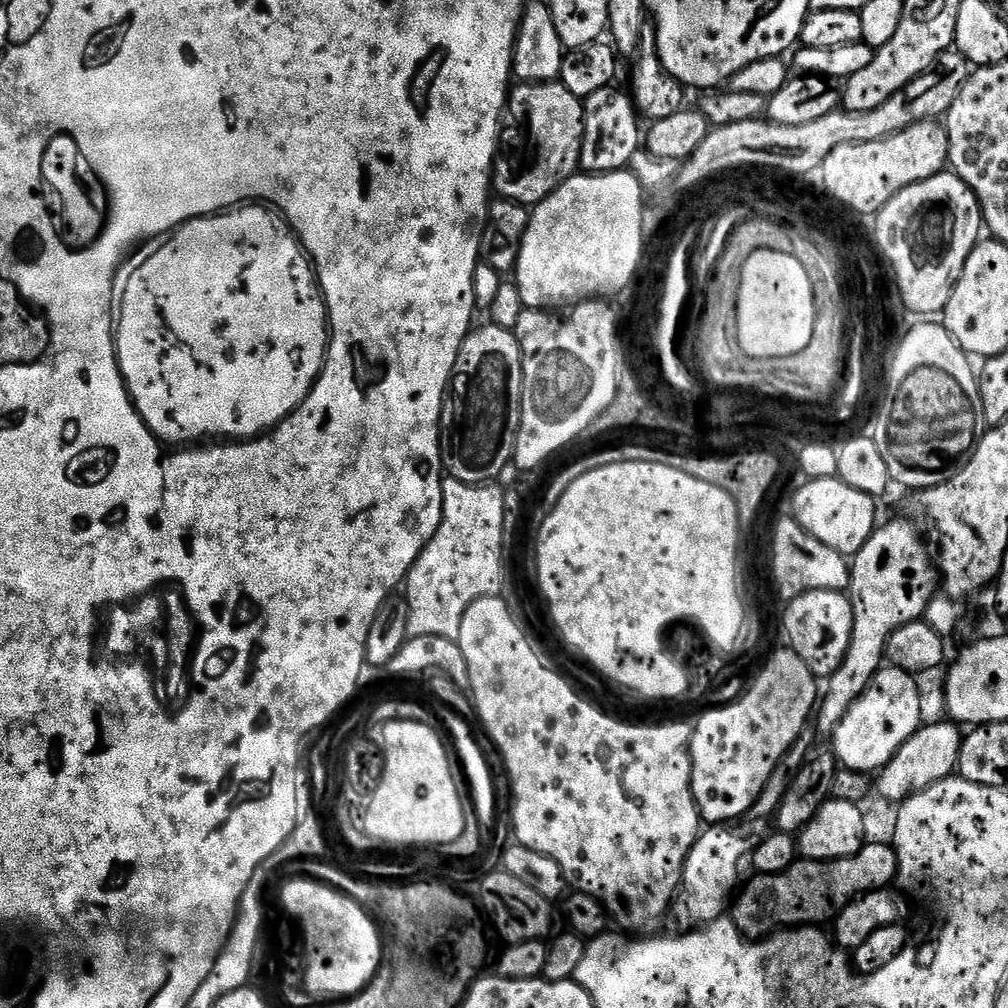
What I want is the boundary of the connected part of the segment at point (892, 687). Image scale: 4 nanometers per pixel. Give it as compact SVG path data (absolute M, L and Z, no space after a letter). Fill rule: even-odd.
M881 668L858 702L850 706L846 718L838 722L836 731L830 737L831 751L843 767L869 774L879 773L921 728L925 719L924 704L920 701L920 688L916 680L913 673L904 672L901 668Z

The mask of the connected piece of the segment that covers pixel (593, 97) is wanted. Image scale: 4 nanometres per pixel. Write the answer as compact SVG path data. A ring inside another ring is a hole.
M619 87L603 88L590 94L583 101L584 133L582 134L582 154L580 168L588 174L618 172L629 167L635 151L642 148L641 117L627 91L619 92Z

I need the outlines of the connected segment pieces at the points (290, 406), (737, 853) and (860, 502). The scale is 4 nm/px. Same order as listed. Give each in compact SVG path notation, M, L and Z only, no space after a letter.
M241 206L236 212L236 216L200 216L198 222L187 223L187 227L180 231L179 235L170 237L167 247L153 247L144 256L142 266L132 269L131 283L128 283L128 291L124 301L124 317L116 321L114 332L116 338L116 357L120 373L124 379L124 385L128 387L128 393L132 399L133 406L138 410L138 414L146 422L146 426L156 436L157 440L168 446L192 446L197 442L204 442L207 436L212 438L255 438L261 434L281 424L294 409L310 394L312 387L316 385L316 380L320 376L320 371L324 369L324 357L328 355L328 338L330 335L330 325L328 323L328 308L324 305L324 295L320 293L320 283L316 280L316 269L312 266L312 261L308 259L308 253L304 250L304 245L288 225L288 221L279 212L268 206Z
M708 826L701 831L684 863L680 891L674 901L674 916L684 926L703 926L721 919L729 911L730 901L737 891L740 859L747 857L754 847L754 839L740 826Z
M838 478L805 479L803 483L792 496L791 515L818 542L830 546L830 550L838 550L838 554L849 558L855 556L878 527L877 501Z

